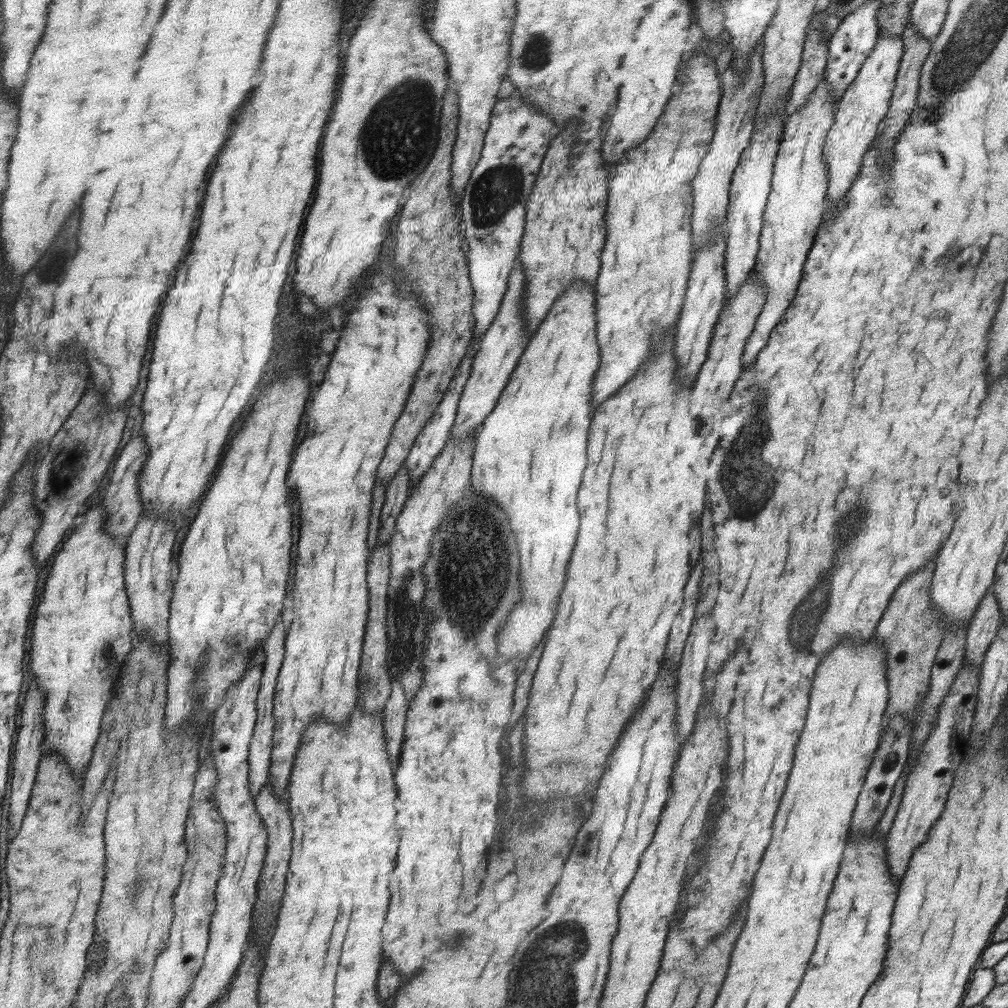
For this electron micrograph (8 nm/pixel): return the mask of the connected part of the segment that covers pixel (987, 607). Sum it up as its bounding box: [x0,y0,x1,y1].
[964,592,1001,668]

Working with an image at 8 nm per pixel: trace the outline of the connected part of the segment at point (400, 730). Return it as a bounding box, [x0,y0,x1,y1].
[382,679,409,768]

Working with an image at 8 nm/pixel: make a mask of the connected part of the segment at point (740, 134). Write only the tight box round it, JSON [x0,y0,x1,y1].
[692,38,765,250]

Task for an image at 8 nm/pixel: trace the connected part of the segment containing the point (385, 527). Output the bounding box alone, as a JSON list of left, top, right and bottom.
[378,462,411,544]

